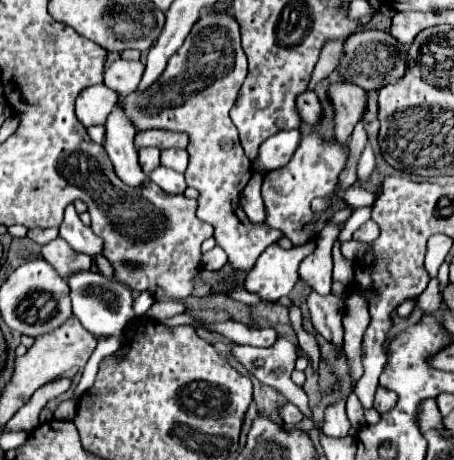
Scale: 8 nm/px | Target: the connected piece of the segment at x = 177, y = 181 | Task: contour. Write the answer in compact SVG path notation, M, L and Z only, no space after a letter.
M156 167L150 175L148 175L160 189L168 191L168 193L184 193L186 189L186 181L184 175L178 171L172 171L168 167Z

